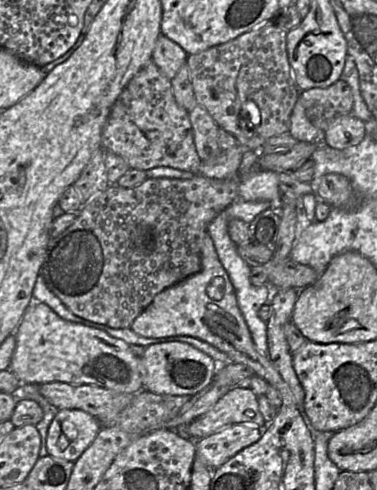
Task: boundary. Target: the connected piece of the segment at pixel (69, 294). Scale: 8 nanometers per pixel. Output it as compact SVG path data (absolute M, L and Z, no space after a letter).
M195 174L190 179L156 178L146 179L134 188L109 185L108 188L87 201L79 211L75 221L57 237L50 238L47 254L42 266L42 275L47 288L75 315L107 325L112 328L129 328L134 319L152 302L154 297L166 288L197 273L201 269L201 245L210 222L235 200L238 194L239 177L237 174L224 179L207 178Z

